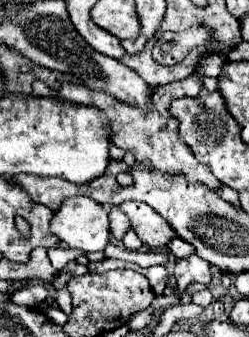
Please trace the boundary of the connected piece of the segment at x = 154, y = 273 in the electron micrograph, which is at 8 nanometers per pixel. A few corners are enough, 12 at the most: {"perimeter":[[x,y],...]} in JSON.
{"perimeter":[[165,267],[133,269],[147,275],[153,291],[163,291],[169,277],[165,277]]}

